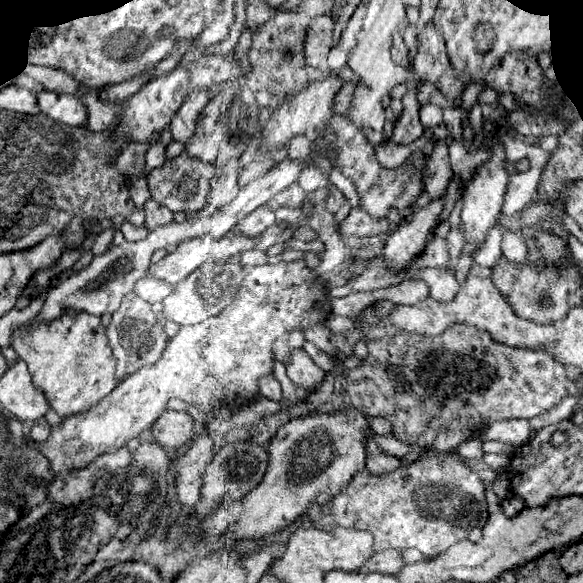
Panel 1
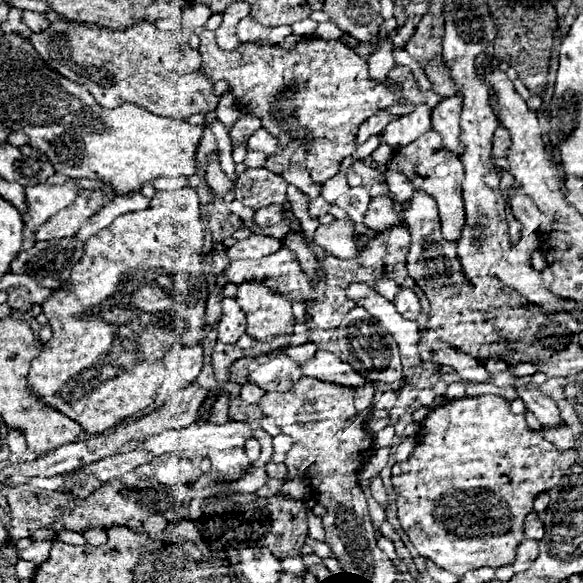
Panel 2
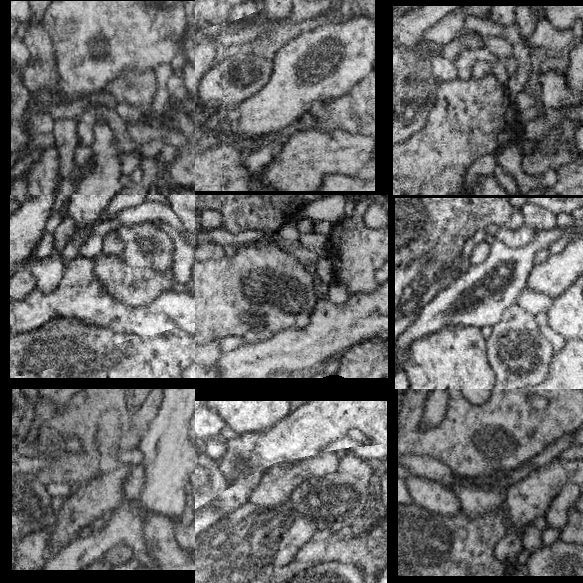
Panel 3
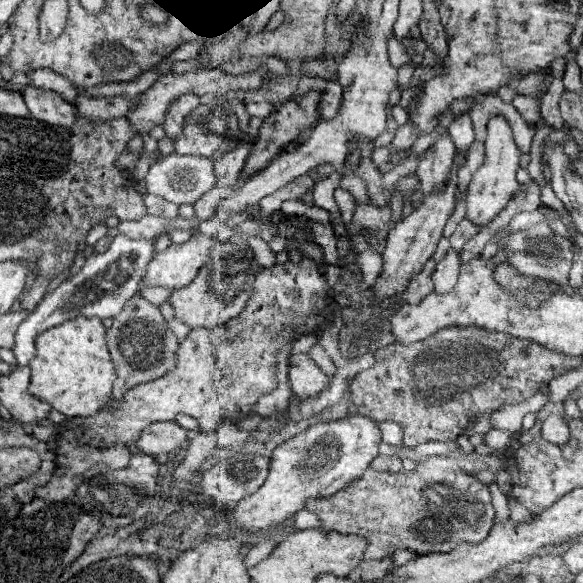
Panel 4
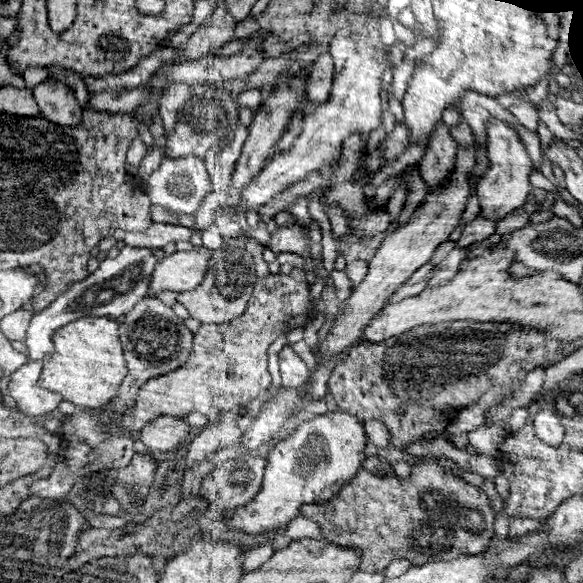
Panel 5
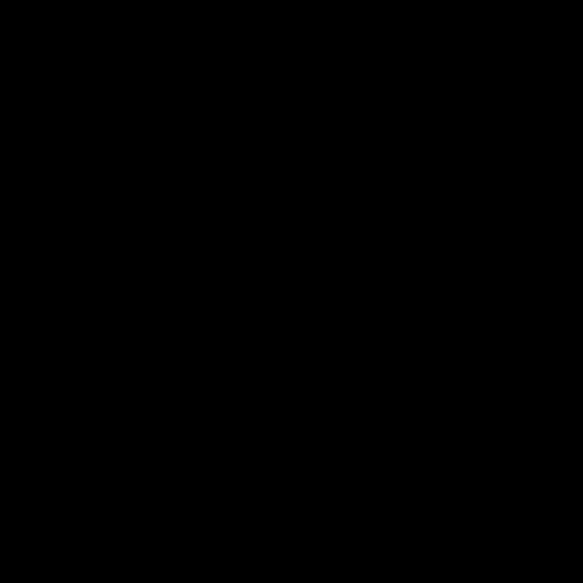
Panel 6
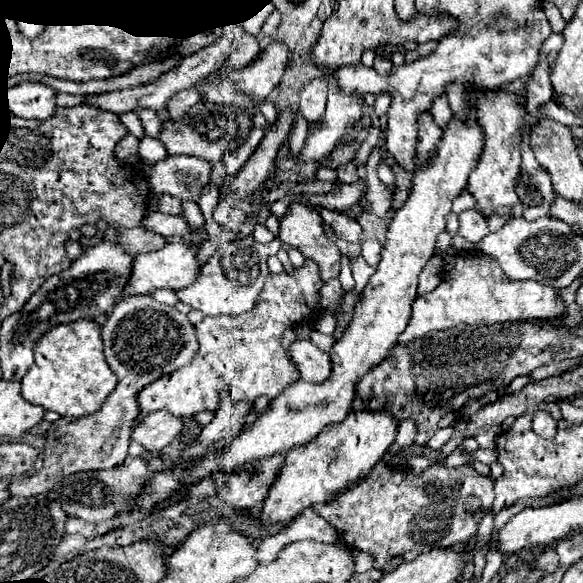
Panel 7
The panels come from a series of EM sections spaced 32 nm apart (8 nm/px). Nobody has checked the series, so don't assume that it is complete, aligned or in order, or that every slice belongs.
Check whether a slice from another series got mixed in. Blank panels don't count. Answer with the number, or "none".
2

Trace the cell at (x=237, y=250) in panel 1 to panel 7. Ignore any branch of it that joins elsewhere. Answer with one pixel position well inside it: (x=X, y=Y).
(x=171, y=269)

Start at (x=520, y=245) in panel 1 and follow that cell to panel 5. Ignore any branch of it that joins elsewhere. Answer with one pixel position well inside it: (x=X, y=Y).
(x=476, y=293)

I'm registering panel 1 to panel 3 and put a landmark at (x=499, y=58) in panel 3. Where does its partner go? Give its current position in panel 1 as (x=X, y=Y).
(x=308, y=245)

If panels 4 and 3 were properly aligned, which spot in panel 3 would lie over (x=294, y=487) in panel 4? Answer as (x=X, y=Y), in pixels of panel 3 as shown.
(x=297, y=88)

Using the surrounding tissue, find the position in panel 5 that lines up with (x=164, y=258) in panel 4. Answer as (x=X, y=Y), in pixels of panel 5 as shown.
(x=172, y=264)

